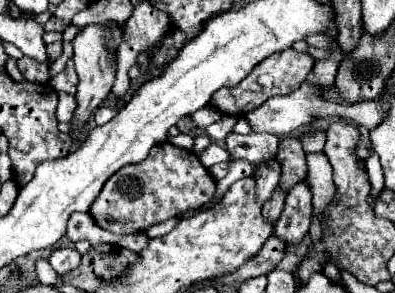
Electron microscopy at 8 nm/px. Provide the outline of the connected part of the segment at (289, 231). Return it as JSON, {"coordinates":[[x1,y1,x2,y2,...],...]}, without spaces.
{"coordinates":[[304,178,296,186,292,186,292,190,286,196,284,210,274,226,276,236,284,236,284,240,288,240,288,246,300,242,310,228,310,216,312,216,312,192,308,180]]}

